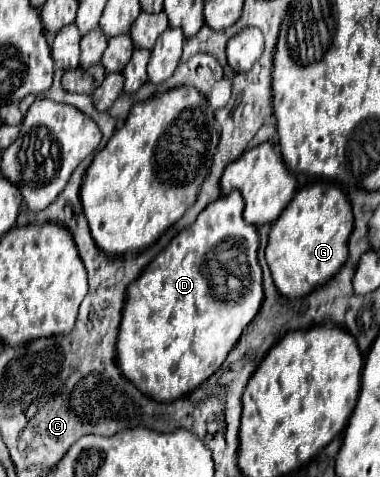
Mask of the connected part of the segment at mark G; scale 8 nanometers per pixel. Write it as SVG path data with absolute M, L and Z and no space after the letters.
M321 181L299 189L269 231L265 259L277 291L285 297L299 297L309 293L311 287L331 279L347 261L347 241L351 231L351 205L337 185Z

